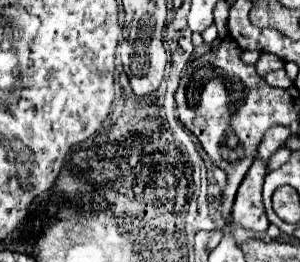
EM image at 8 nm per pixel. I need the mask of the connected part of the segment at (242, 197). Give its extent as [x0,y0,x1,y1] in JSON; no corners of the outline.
[230,158,270,232]

